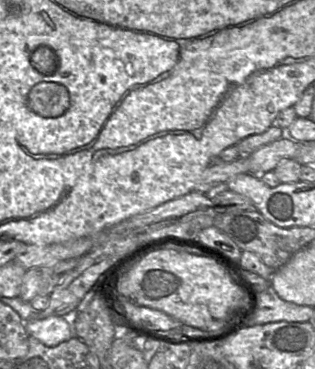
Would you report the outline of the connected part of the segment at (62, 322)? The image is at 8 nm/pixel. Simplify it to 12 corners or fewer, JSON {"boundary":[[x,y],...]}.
{"boundary":[[76,309],[64,316],[30,318],[29,336],[48,347],[74,337]]}

